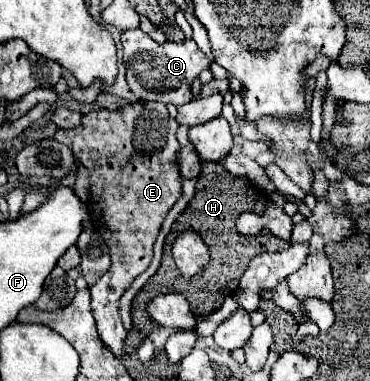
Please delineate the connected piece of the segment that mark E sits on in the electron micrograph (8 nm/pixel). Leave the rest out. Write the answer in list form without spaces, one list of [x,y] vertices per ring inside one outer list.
[[[135,102],[125,104],[113,112],[109,110],[91,110],[81,118],[81,126],[71,130],[57,130],[55,140],[69,146],[73,154],[79,158],[79,162],[87,168],[91,186],[89,186],[89,218],[93,228],[101,234],[109,248],[111,256],[111,268],[103,274],[103,278],[97,280],[95,286],[91,286],[91,306],[93,316],[97,322],[97,330],[101,340],[117,354],[125,354],[125,338],[127,330],[123,328],[121,316],[119,316],[119,300],[125,294],[125,290],[133,284],[133,280],[143,274],[153,258],[153,244],[161,230],[161,224],[169,212],[169,208],[179,200],[181,196],[181,176],[177,170],[177,150],[179,142],[175,138],[177,120],[169,116],[169,110],[165,104],[159,102]]]

